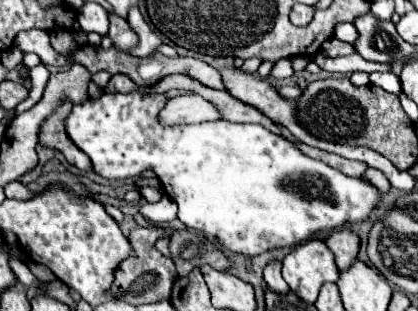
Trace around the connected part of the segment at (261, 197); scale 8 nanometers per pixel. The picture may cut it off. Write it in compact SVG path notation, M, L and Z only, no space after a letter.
M103 93L99 99L87 99L79 105L73 105L73 111L69 113L69 117L65 119L65 127L67 127L67 133L69 137L73 139L73 143L85 151L89 157L91 157L91 163L93 163L93 169L107 177L107 179L125 179L125 177L135 177L139 175L143 169L153 169L155 175L159 177L165 193L169 195L169 199L173 199L177 205L179 205L179 213L177 217L189 227L189 229L195 229L195 231L201 231L201 233L207 233L211 237L217 239L217 243L229 251L229 253L237 253L237 255L243 255L243 257L255 257L255 255L261 255L269 249L281 249L281 247L295 247L299 243L305 243L309 241L315 233L319 231L333 231L333 229L341 229L343 225L347 223L363 223L371 213L373 209L379 207L381 199L383 199L383 193L371 185L367 179L363 177L349 177L333 167L329 167L327 163L323 161L317 161L317 159L311 159L307 155L303 155L299 149L295 149L289 141L285 141L283 137L271 133L269 129L261 127L261 125L253 125L253 123L231 123L227 119L217 119L217 121L207 121L207 123L197 123L197 125L173 125L173 127L163 127L159 121L157 121L157 113L159 109L165 105L165 95L141 95L141 93Z

